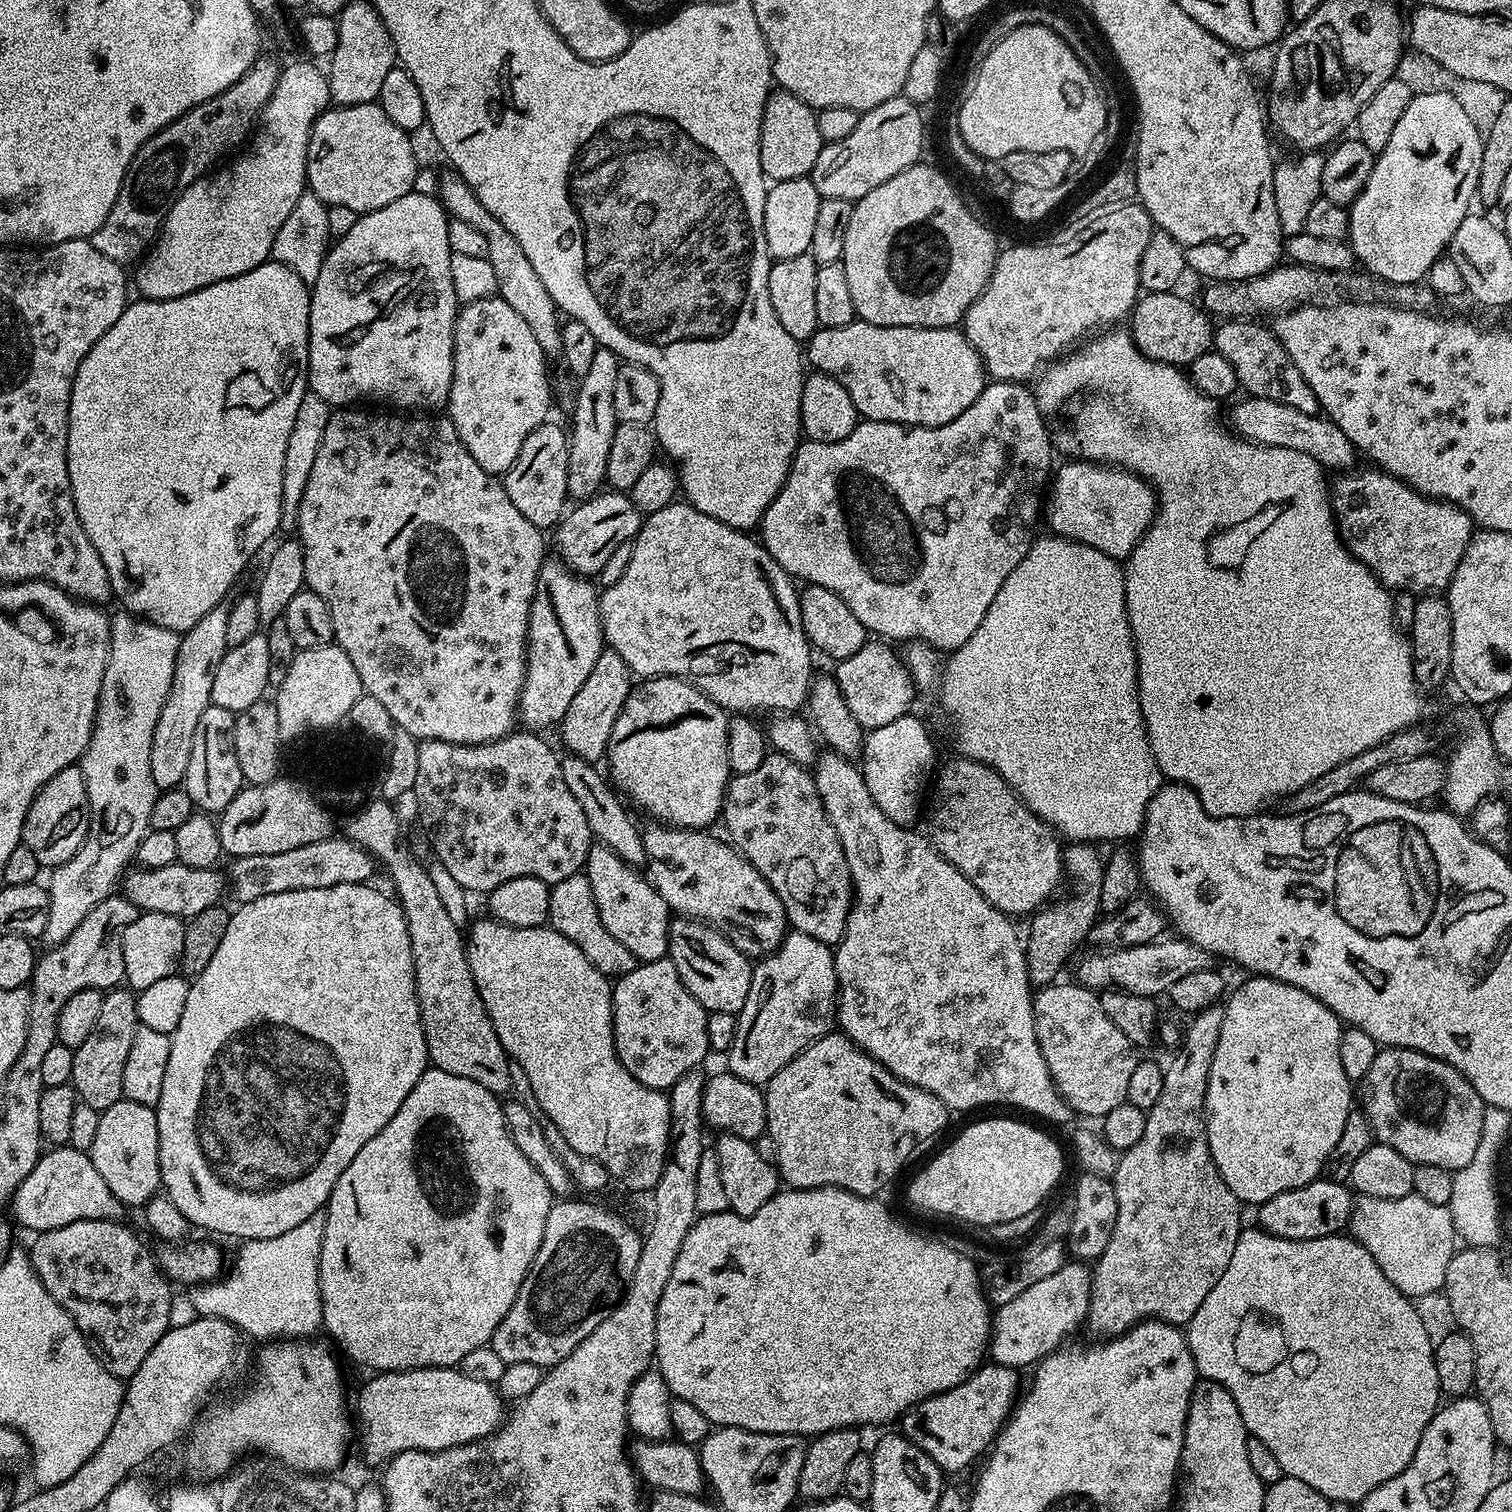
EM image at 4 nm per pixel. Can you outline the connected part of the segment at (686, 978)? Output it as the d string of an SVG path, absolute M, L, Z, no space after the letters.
M673 919L668 930L668 956L674 962L674 966L678 966L678 974L682 978L686 990L690 990L690 994L694 994L694 998L698 998L698 1002L703 1008L707 1008L709 1012L735 1012L737 1014L742 1010L742 1006L746 1002L746 994L750 994L754 964L749 957L744 955L742 950L738 950L738 946L731 944L717 928L698 920Z

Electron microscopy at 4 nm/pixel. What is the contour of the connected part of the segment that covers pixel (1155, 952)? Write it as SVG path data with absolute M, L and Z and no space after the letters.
M1161 938L1152 940L1149 944L1130 944L1127 946L1116 946L1109 956L1098 954L1084 960L1080 964L1079 983L1085 988L1093 990L1104 990L1113 980L1115 987L1120 990L1132 989L1139 996L1151 996L1160 998L1167 993L1178 978L1186 978L1186 974L1198 974L1198 970L1212 968L1214 957L1206 950L1194 946L1189 940L1179 938Z

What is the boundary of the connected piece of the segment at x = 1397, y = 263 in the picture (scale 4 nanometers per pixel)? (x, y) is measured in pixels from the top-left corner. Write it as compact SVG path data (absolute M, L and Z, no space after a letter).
M1449 92L1440 93L1418 93L1413 95L1410 106L1406 106L1402 118L1398 118L1398 123L1394 125L1394 131L1390 133L1390 142L1386 142L1384 149L1376 156L1374 166L1370 170L1370 178L1366 178L1366 186L1356 196L1350 207L1348 214L1348 235L1346 240L1351 245L1353 254L1361 265L1365 264L1367 271L1375 276L1377 280L1382 280L1386 284L1418 284L1427 277L1430 266L1440 256L1445 255L1448 243L1454 238L1454 230L1463 222L1464 217L1469 215L1468 208L1474 204L1476 187L1478 186L1478 174L1482 170L1482 150L1484 149L1484 138L1482 133L1475 128L1474 122L1469 115L1462 110L1461 103L1458 102Z

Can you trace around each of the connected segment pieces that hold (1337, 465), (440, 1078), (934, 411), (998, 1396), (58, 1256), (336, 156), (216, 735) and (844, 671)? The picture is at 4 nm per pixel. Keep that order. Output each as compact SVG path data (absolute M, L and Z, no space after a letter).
M1248 396L1244 400L1237 399L1232 408L1232 424L1237 436L1253 444L1278 446L1286 450L1302 450L1302 454L1310 454L1326 470L1333 468L1333 473L1343 474L1355 469L1358 449L1338 430L1333 420L1323 415L1302 414L1302 410L1294 410L1294 406L1286 406L1282 402L1274 402L1270 398Z
M429 1066L422 1074L422 1078L418 1078L414 1090L410 1090L410 1094L406 1094L406 1102L402 1102L402 1106L398 1106L398 1114L394 1114L394 1118L390 1118L390 1122L386 1122L386 1126L382 1126L382 1130L378 1130L378 1134L374 1134L374 1138L370 1138L370 1142L366 1142L366 1146L362 1146L362 1150L358 1150L358 1154L354 1154L354 1162L350 1162L350 1166L346 1166L346 1170L342 1170L342 1178L338 1178L338 1182L330 1194L326 1205L328 1214L326 1230L320 1243L322 1328L325 1333L328 1331L336 1339L335 1347L341 1353L344 1351L354 1363L361 1364L364 1368L373 1368L371 1370L373 1373L405 1372L411 1368L455 1368L463 1365L463 1360L471 1352L478 1351L483 1344L485 1347L491 1341L492 1335L496 1333L498 1326L506 1318L510 1306L514 1306L514 1298L538 1254L538 1246L542 1246L542 1234L546 1230L546 1218L552 1209L554 1197L552 1191L546 1186L542 1174L538 1174L538 1170L534 1170L534 1166L530 1166L526 1154L522 1154L522 1150L518 1150L514 1138L508 1132L508 1124L504 1121L504 1104L496 1100L499 1100L497 1093L486 1090L486 1086L478 1086L478 1082L470 1082L470 1078L458 1078L458 1074L446 1074L446 1070Z
M859 318L846 326L834 326L833 328L816 329L816 332L806 342L806 360L815 371L825 372L827 376L832 376L842 386L846 386L846 394L850 394L850 402L854 402L857 413L864 420L877 420L878 422L890 422L891 424L907 424L914 428L933 428L942 426L946 422L954 422L962 410L966 410L982 394L986 383L986 373L984 363L979 354L970 346L970 342L965 338L963 331L959 327L950 328L911 328L910 326L874 326Z
M985 1362L958 1386L954 1386L942 1394L934 1394L915 1404L909 1412L905 1412L902 1417L902 1425L904 1424L902 1435L907 1440L913 1440L940 1467L941 1473L964 1472L972 1463L975 1465L991 1449L996 1441L996 1435L1003 1430L1008 1417L1012 1415L1012 1409L1016 1407L1018 1397L1022 1392L1020 1376L1021 1373L1015 1368Z
M120 1220L70 1222L70 1226L39 1233L33 1240L36 1241L30 1251L30 1263L42 1286L46 1286L58 1306L71 1314L111 1376L133 1376L138 1366L142 1366L146 1354L154 1350L154 1342L158 1342L158 1338L162 1338L162 1334L166 1334L173 1323L173 1285L157 1257L155 1260L151 1250Z
M379 103L358 106L330 106L314 122L308 143L308 183L307 187L323 204L329 206L350 206L358 214L373 212L390 202L398 202L416 186L416 152L412 149L413 137L404 132L390 118Z
M209 704L194 733L194 750L190 750L190 766L186 766L183 789L193 805L205 814L223 814L226 806L245 787L242 770L238 770L238 754L234 754L235 715L222 706Z
M876 643L880 644L864 644L858 654L850 654L850 658L839 661L834 669L842 698L846 698L846 706L850 706L850 714L858 718L861 728L865 730L890 726L890 722L909 715L913 711L912 699L918 692L918 686L912 681L903 659L897 653L895 656L887 643Z

